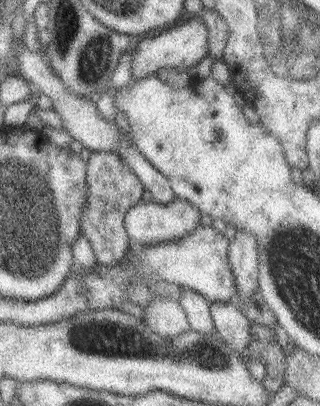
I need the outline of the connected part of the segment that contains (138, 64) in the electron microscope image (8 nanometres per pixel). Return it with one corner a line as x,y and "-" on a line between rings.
198,18
181,19
176,24
165,28
160,35
144,36
139,41
136,50
132,52
132,60
130,60
132,82
144,78
148,74
160,75
164,69
180,70
182,73
187,73
194,70
197,63
208,54
206,27

